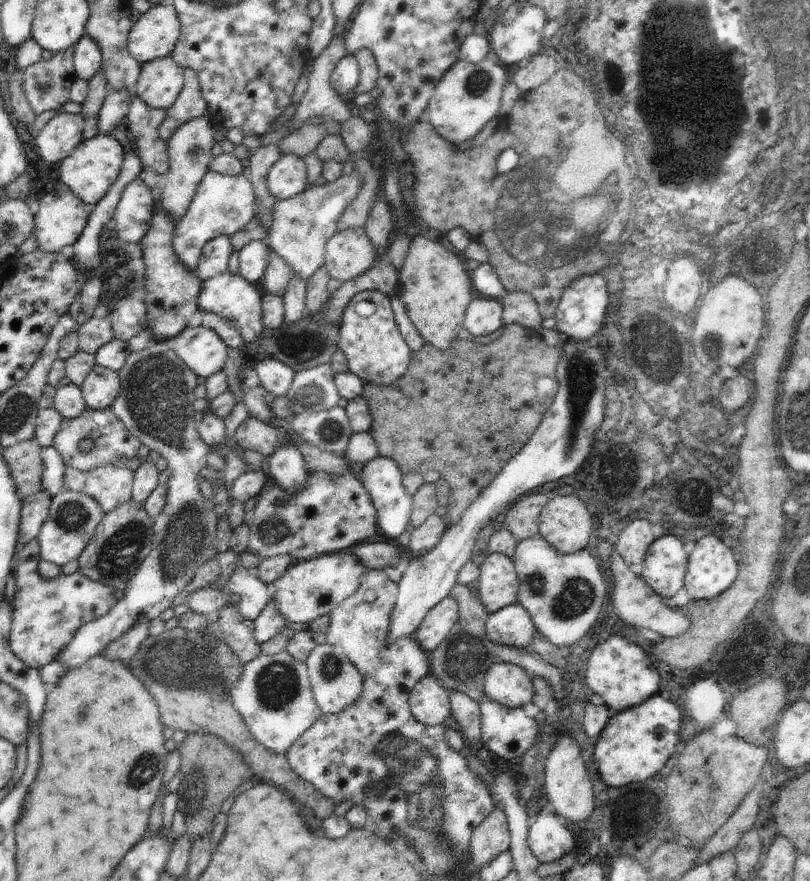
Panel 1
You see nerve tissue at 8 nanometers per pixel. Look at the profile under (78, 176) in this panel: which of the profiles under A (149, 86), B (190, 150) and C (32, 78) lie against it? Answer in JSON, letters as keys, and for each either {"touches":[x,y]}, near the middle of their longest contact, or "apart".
{"A":"apart","B":"apart","C":"apart"}

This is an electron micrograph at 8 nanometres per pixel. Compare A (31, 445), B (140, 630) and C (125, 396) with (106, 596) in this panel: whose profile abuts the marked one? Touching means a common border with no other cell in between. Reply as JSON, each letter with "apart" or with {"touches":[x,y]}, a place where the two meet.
{"A":{"touches":[31,494]},"B":"apart","C":{"touches":[85,623]}}

